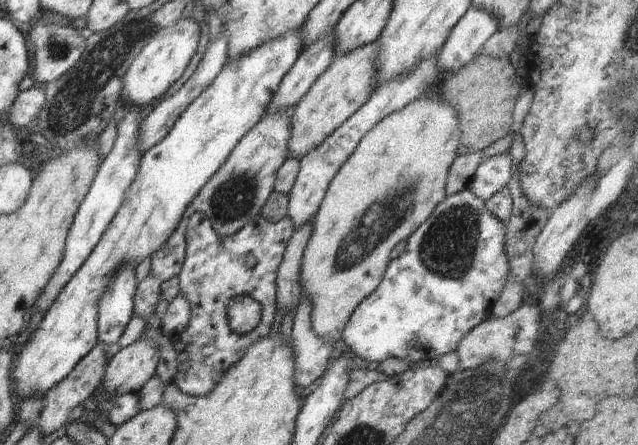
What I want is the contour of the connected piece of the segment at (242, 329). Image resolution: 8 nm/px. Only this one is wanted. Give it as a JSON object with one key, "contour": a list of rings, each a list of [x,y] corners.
{"contour":[[[237,296],[228,303],[228,308],[223,315],[227,319],[230,328],[238,334],[246,334],[253,331],[261,321],[262,307],[249,296]]]}

